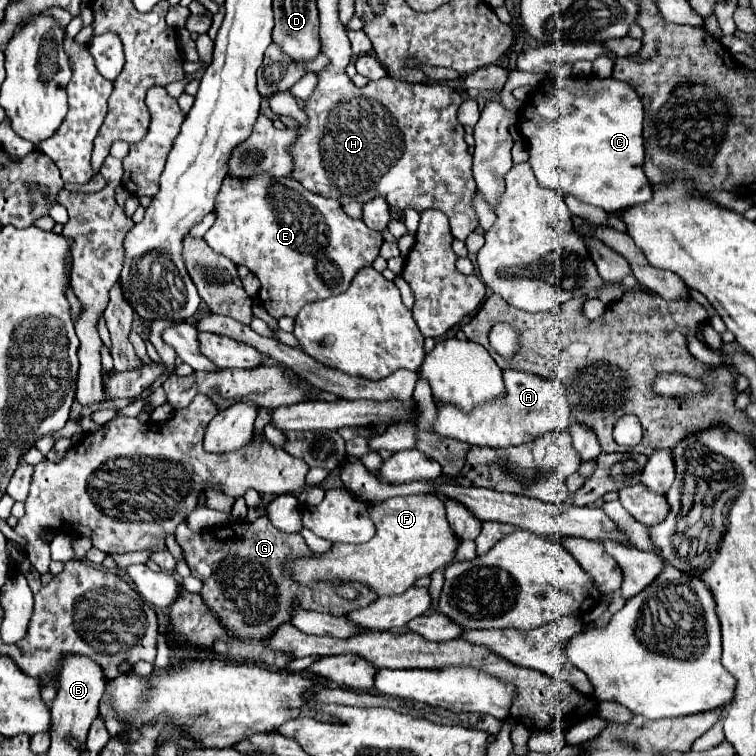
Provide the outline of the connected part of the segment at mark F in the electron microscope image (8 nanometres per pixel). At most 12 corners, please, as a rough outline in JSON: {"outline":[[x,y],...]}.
{"outline":[[436,495],[370,509],[376,535],[294,559],[292,579],[398,595],[460,545]]}

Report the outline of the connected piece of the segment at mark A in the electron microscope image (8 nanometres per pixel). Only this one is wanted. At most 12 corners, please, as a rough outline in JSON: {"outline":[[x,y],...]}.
{"outline":[[504,369],[472,413],[436,403],[430,431],[512,447],[570,425],[558,381]]}

